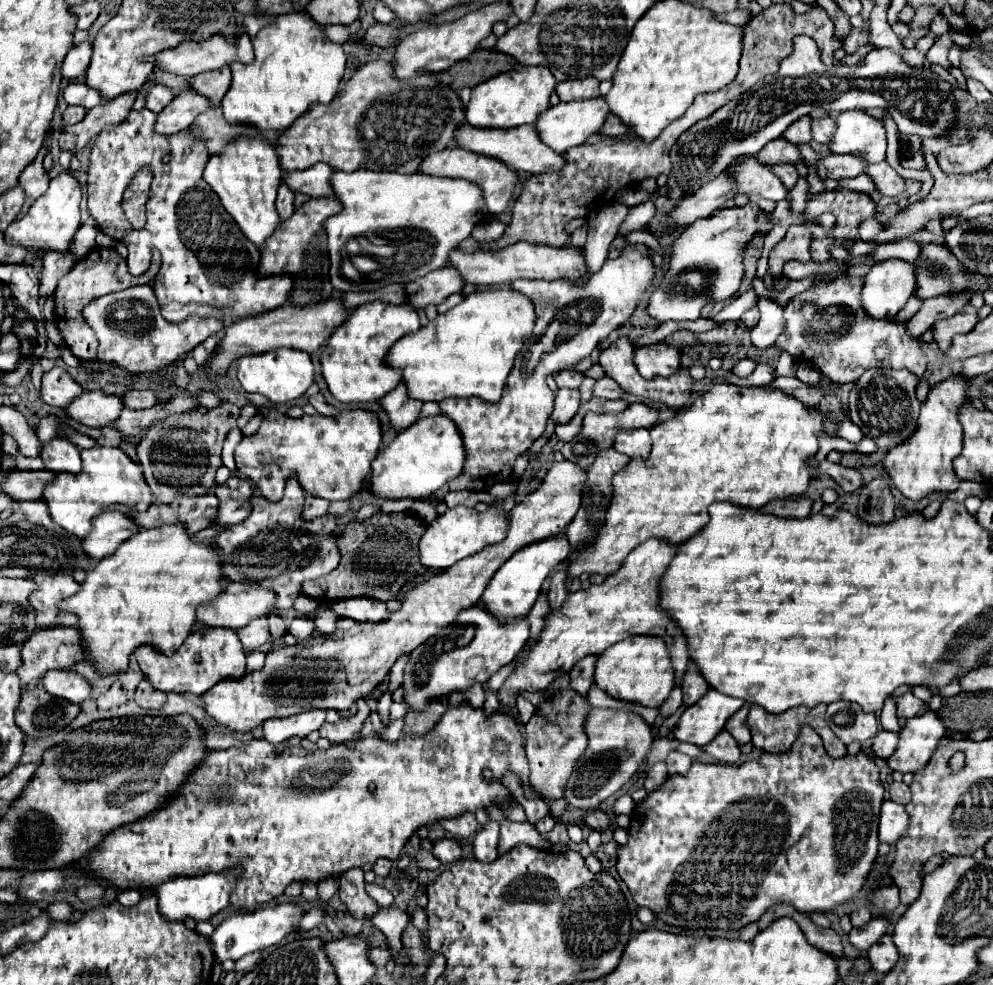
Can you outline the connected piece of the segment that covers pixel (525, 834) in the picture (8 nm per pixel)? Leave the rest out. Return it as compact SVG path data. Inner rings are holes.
M506 820L502 826L500 826L500 842L498 842L498 856L506 854L510 848L514 848L516 844L528 844L528 846L534 846L534 848L550 848L552 842L548 838L544 838L532 824L528 822L522 822L522 824L516 824L516 822L510 822Z

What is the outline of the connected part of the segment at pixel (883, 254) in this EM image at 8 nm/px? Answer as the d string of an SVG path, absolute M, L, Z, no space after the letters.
M896 240L896 242L886 242L886 244L880 244L876 250L874 250L874 258L876 260L886 260L886 258L902 258L902 260L908 260L908 262L916 262L918 256L920 256L921 248L918 246L918 242L914 240Z

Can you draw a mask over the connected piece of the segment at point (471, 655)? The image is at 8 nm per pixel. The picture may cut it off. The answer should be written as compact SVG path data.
M482 604L462 610L454 624L442 628L436 636L432 636L432 640L426 640L424 644L420 644L420 648L416 648L412 652L406 672L404 672L404 690L406 690L404 700L406 700L406 704L412 710L424 710L424 706L430 698L442 698L442 696L448 696L456 690L464 692L474 682L486 682L496 670L500 670L504 664L510 664L518 656L518 652L522 650L522 646L528 640L528 630L530 630L530 624L528 624L526 616L514 618L510 624L500 624L496 620L496 616L492 616Z

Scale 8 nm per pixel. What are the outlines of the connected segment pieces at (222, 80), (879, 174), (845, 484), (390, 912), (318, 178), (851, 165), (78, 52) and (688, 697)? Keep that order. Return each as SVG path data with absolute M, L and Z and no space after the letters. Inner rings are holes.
M220 68L216 72L202 72L200 76L190 78L190 86L198 94L208 96L216 106L220 104L220 100L228 92L230 84L232 84L232 72L230 72L230 68Z
M888 162L868 164L866 174L876 182L878 192L882 196L898 196L906 190L906 180L900 174L896 174L896 170L888 166Z
M812 458L812 476L816 476L816 466L820 468L820 474L824 476L832 476L846 494L856 492L862 488L862 472L858 468L846 468L842 464L832 464L828 460L816 462L816 458Z
M388 906L388 908L378 910L376 916L372 918L372 922L374 922L374 926L378 930L382 930L386 934L390 950L392 950L392 956L396 958L396 954L402 950L400 936L404 932L404 928L408 926L408 914L402 912L400 908L396 908L396 906Z
M320 162L304 172L290 172L290 174L284 174L284 182L294 190L294 192L304 192L312 198L318 198L318 196L336 196L334 194L334 188L330 184L330 178L332 178L334 170Z
M832 154L826 158L818 160L818 174L820 178L854 178L864 174L866 168L866 160L860 156L852 156L852 154Z
M80 42L74 44L62 64L62 76L70 78L70 80L82 80L86 76L88 64L90 64L90 56L92 56L92 46L88 42Z
M690 660L688 662L688 670L682 676L682 692L684 692L684 704L696 704L696 700L700 700L700 696L704 696L704 692L708 690L708 682L704 680L704 676L698 672L698 666Z

